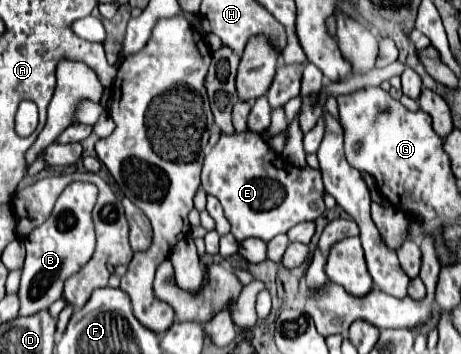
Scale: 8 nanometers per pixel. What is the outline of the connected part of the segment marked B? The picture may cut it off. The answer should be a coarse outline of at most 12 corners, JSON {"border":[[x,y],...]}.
{"border":[[72,182],[26,240],[20,316],[92,256],[96,186]]}

